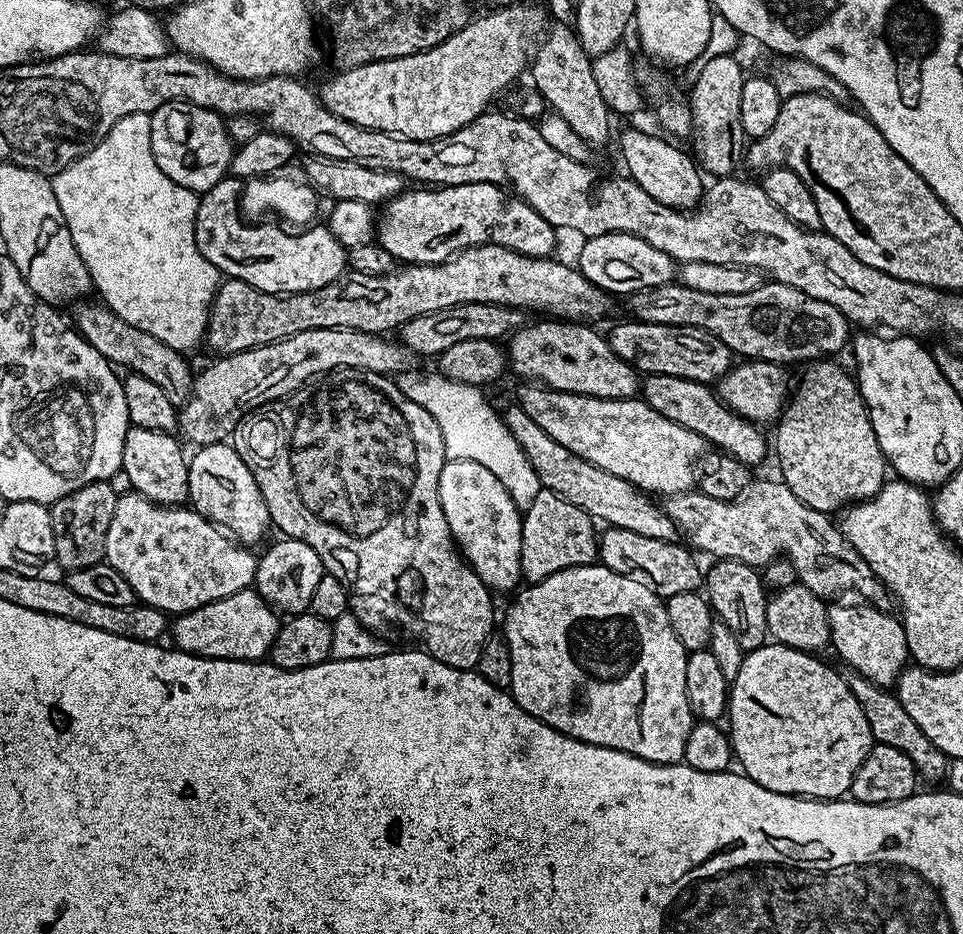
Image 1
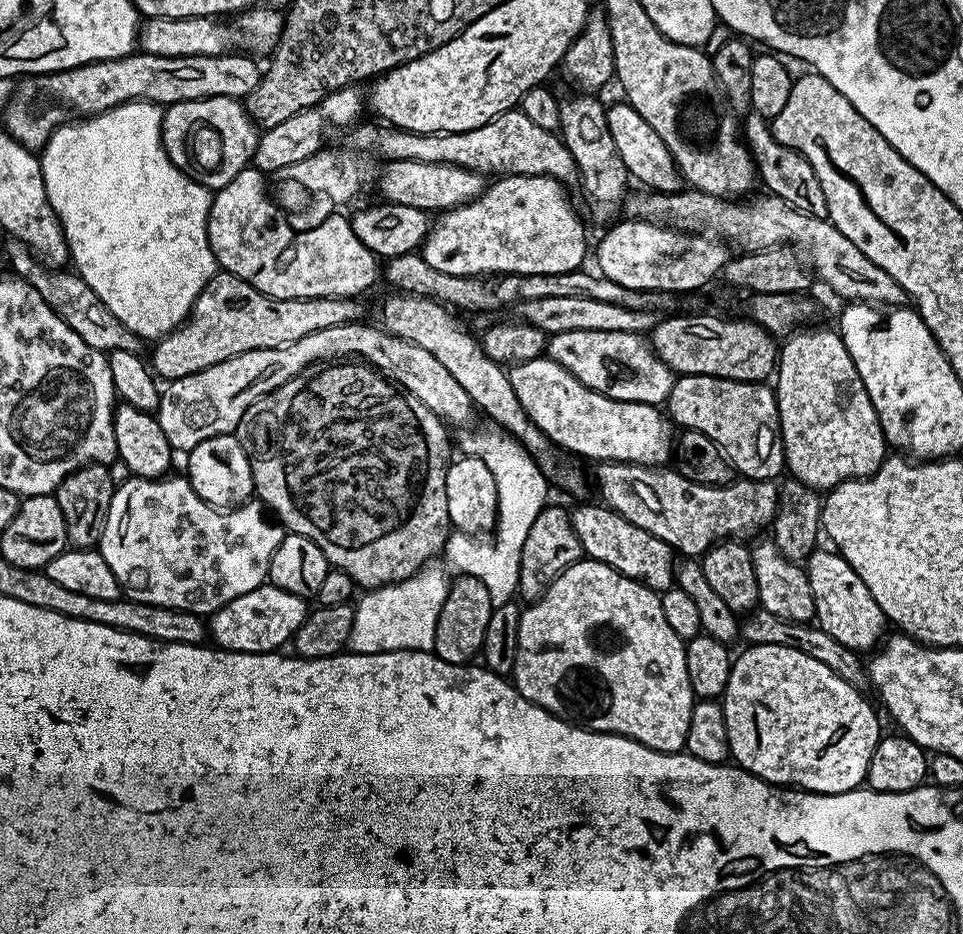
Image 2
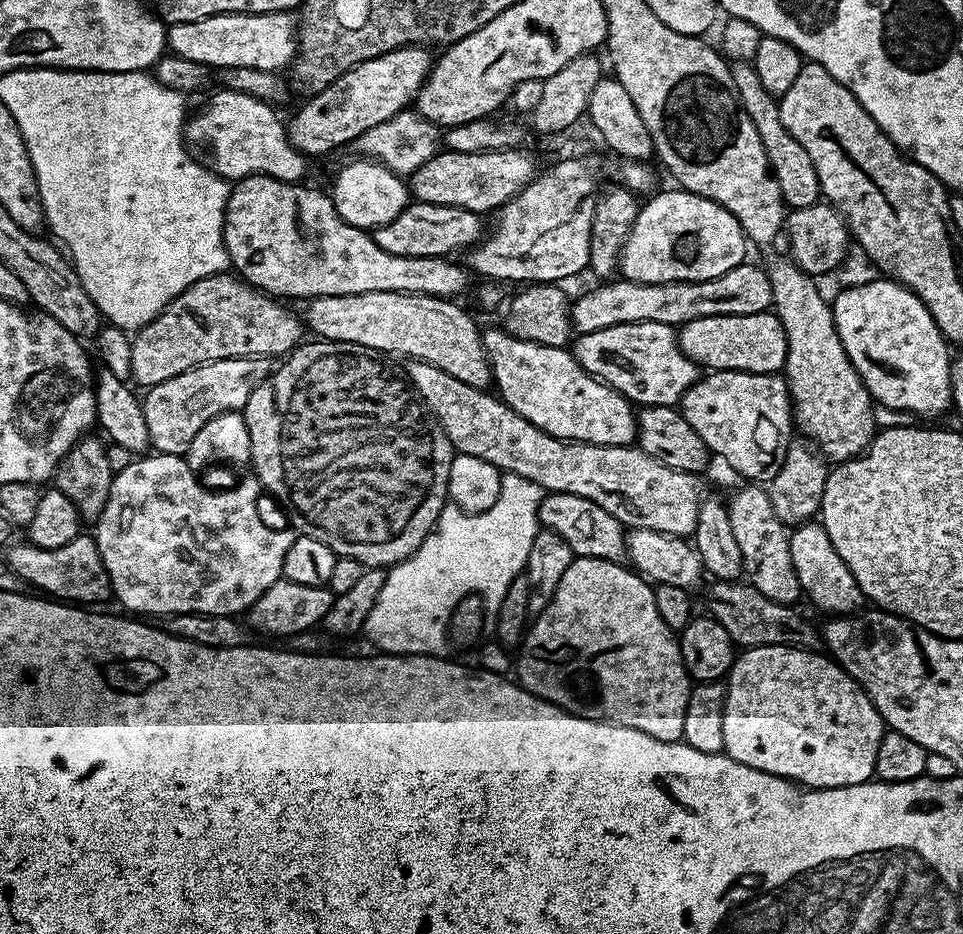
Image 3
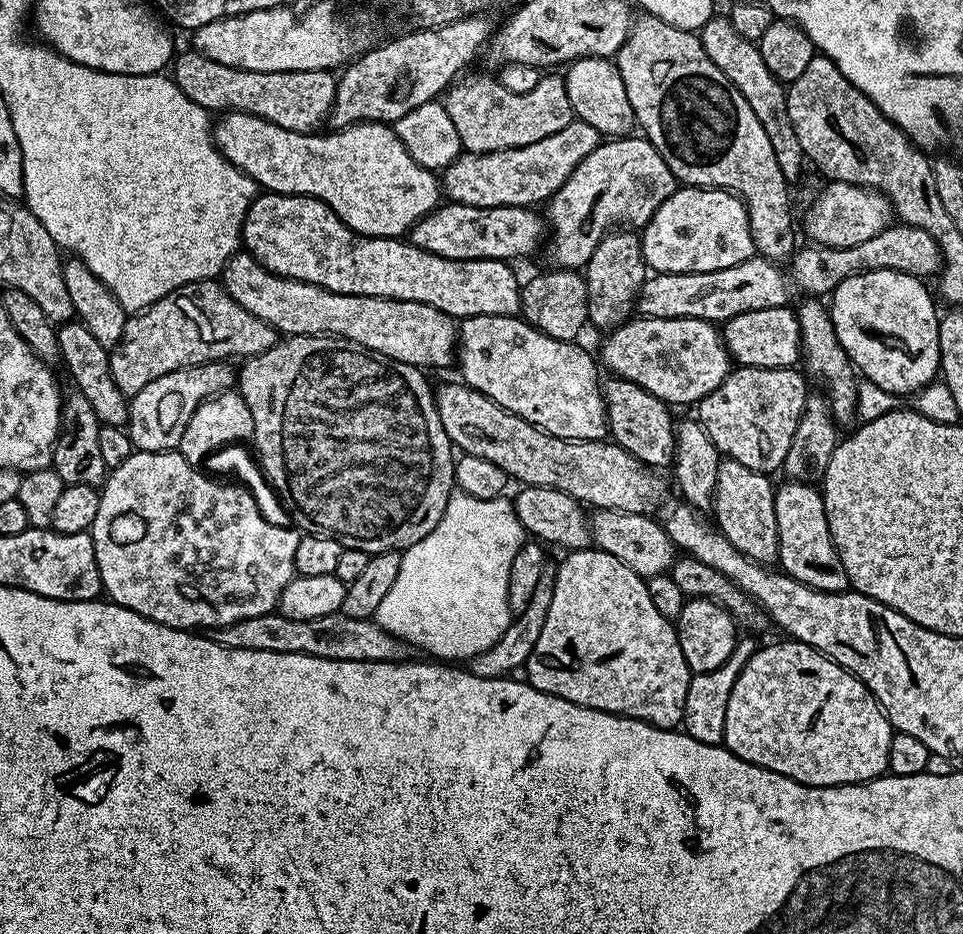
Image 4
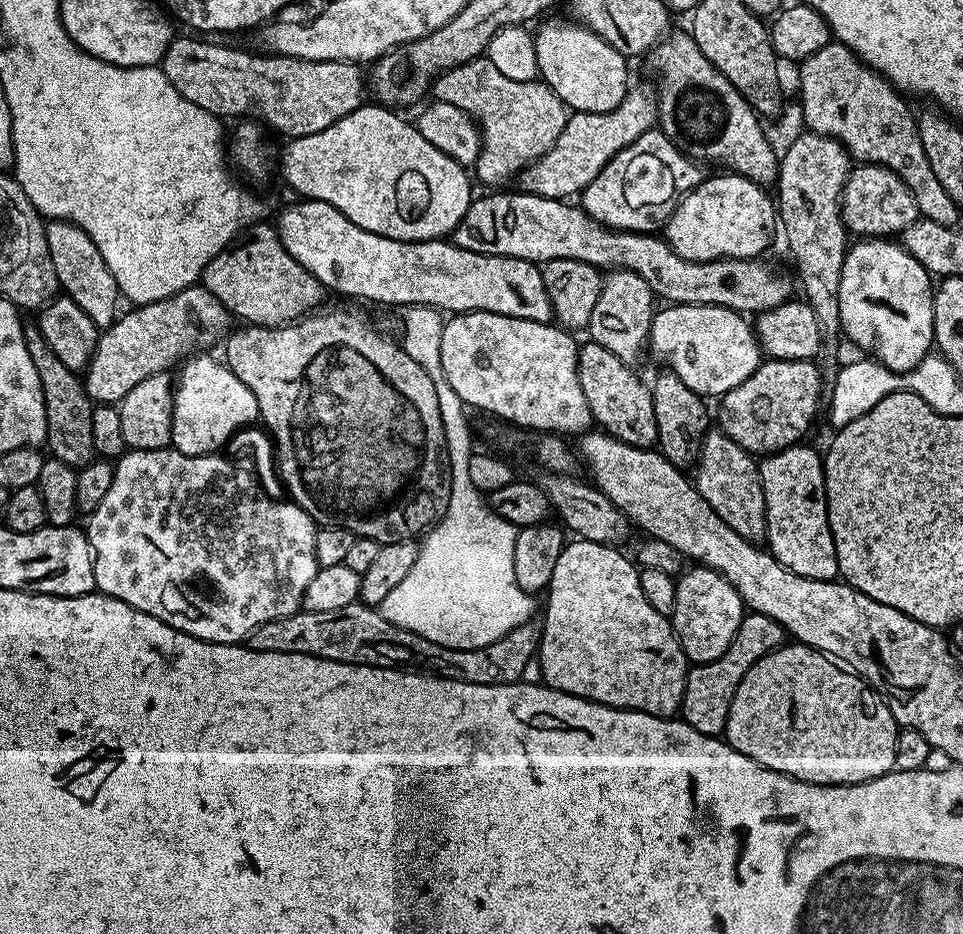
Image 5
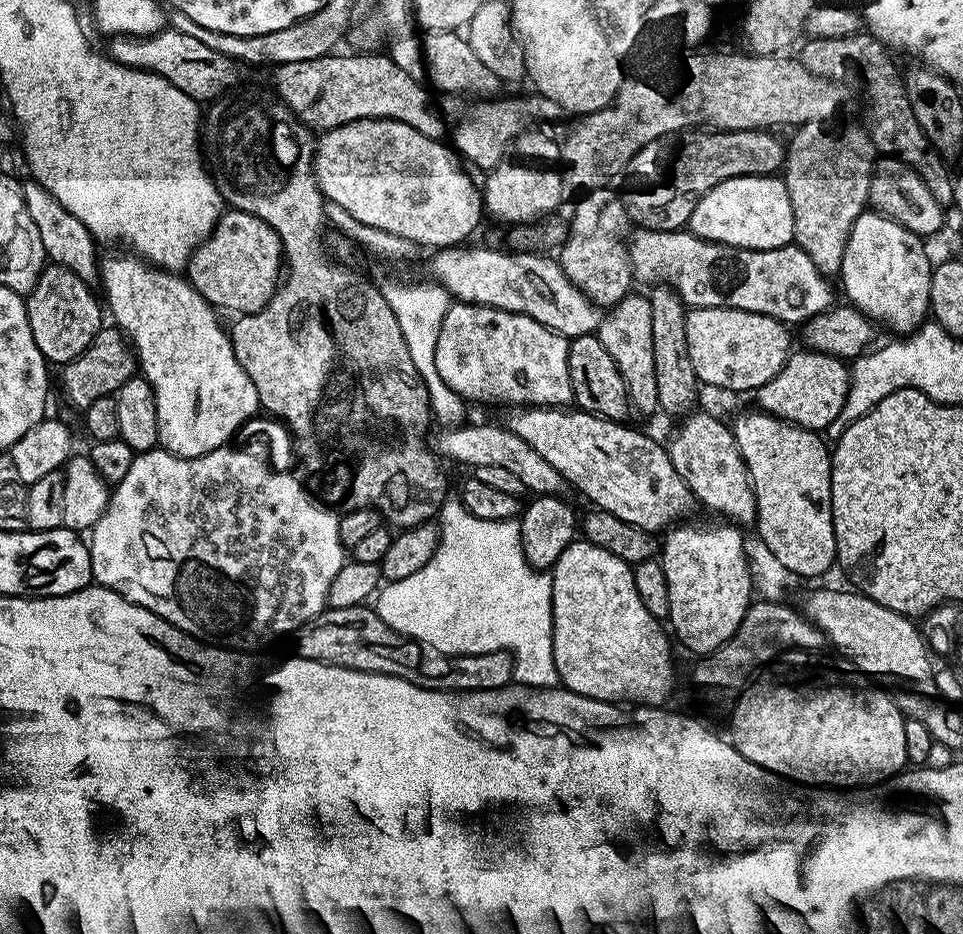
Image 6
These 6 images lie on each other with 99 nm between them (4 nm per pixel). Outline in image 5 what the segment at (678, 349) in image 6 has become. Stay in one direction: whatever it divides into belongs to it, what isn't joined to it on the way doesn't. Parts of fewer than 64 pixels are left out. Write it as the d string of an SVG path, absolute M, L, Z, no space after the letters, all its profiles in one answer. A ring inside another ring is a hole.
M664 370L664 373L662 373L656 381L651 381L650 387L652 389L652 401L654 402L654 422L656 423L656 444L658 445L658 451L660 455L667 458L675 468L681 470L691 469L696 461L700 459L700 443L704 441L704 437L707 436L710 431L710 425L708 425L708 408L704 405L707 404L705 397L699 396L694 390L690 390L690 386L686 386L686 382L682 382L682 378L678 378L671 370Z

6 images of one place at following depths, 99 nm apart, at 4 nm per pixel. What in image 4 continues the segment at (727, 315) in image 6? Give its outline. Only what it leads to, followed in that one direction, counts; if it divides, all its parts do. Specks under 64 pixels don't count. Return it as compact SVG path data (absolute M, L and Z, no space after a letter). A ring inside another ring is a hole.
M640 316L630 318L627 323L611 329L608 341L601 350L599 359L609 368L613 377L629 380L632 384L642 386L654 398L663 400L665 405L692 404L699 405L700 399L710 394L730 371L728 348L724 345L721 329L713 321L698 318L650 318Z

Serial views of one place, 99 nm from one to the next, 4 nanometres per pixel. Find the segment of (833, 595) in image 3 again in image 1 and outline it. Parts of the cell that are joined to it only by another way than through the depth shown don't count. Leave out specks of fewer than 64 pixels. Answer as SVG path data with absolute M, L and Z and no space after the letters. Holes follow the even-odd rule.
M867 602L860 604L836 604L828 608L830 622L830 644L845 661L847 667L854 669L862 678L881 686L895 685L900 673L909 667L910 657L904 625L895 615L892 616L880 606Z

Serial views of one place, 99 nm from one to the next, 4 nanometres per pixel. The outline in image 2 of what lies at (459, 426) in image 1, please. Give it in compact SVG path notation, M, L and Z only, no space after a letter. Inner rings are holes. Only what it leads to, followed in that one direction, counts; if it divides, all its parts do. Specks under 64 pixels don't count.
M488 428L462 433L460 448L464 456L478 457L491 472L496 474L498 490L494 529L496 544L476 542L475 535L453 531L444 544L442 560L453 568L453 573L477 576L483 580L493 605L498 605L509 603L517 595L520 586L518 570L522 558L522 542L526 542L526 534L530 534L530 526L534 526L534 518L538 518L540 511L549 503L550 481L520 443L503 431Z

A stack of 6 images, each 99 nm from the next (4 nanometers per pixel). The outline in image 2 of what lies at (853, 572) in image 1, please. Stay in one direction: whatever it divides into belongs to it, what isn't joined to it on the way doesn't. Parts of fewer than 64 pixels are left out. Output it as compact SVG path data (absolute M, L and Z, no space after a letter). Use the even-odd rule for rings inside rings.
M600 462L595 468L596 484L604 491L607 507L634 526L662 538L684 558L703 557L713 544L725 538L755 537L759 528L771 525L776 510L778 488L771 480L736 478L726 484L699 484L682 478L668 466Z

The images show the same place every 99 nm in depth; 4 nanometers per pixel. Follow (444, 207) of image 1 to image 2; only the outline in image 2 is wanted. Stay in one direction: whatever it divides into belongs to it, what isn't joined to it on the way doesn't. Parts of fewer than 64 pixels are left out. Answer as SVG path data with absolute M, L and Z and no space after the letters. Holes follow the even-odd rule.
M501 175L499 178L487 185L482 195L466 202L457 208L449 208L447 212L439 213L435 217L434 223L428 229L428 237L422 245L422 255L426 262L443 274L458 276L477 276L483 277L485 274L507 274L514 275L548 275L548 274L566 274L568 271L579 269L584 263L584 255L589 255L590 244L584 237L584 224L580 221L578 213L572 209L572 204L568 201L568 192L561 181L550 178L549 176L506 176Z

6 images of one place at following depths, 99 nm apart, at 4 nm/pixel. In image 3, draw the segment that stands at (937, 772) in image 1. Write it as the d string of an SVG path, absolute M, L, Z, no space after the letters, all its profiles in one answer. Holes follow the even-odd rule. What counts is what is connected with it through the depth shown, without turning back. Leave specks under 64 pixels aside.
M712 580L708 588L708 608L712 619L718 621L722 626L722 630L726 630L726 634L730 634L733 645L739 646L741 649L747 650L757 648L758 646L782 646L785 644L788 648L806 648L816 650L821 647L822 636L819 631L812 629L812 624L804 616L799 616L795 611L795 607L779 604L770 598L766 598L766 594L758 591L754 585L747 582L739 582L737 580Z

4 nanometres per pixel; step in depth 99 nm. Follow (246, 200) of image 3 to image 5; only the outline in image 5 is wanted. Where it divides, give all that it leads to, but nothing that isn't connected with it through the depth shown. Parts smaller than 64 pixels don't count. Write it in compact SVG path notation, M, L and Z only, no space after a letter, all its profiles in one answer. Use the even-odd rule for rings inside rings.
M301 199L300 204L292 204L289 208L284 208L280 212L280 217L274 220L276 233L280 235L280 241L285 250L318 282L324 285L325 289L341 292L344 296L357 296L360 300L373 300L376 304L400 304L399 306L411 306L413 304L425 304L427 308L435 308L444 314L459 314L462 312L493 312L503 316L513 316L523 320L533 320L534 322L549 323L553 319L552 303L546 294L546 286L542 282L542 271L537 265L522 258L510 258L509 256L487 256L486 254L474 254L474 250L462 250L457 244L449 242L447 239L439 240L395 240L374 234L370 230L362 230L350 218L346 218L334 206L330 206L321 200Z

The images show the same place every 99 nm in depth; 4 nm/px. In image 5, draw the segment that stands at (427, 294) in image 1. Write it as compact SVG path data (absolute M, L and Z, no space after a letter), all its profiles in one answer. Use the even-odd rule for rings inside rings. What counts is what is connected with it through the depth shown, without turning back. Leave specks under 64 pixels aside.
M203 286L184 288L170 298L131 310L133 312L125 311L116 323L99 333L96 352L83 373L84 388L96 404L119 405L124 396L142 382L142 378L167 373L172 370L168 368L175 369L201 350L211 349L208 348L211 344L219 345L234 324L232 313L227 312L222 302Z

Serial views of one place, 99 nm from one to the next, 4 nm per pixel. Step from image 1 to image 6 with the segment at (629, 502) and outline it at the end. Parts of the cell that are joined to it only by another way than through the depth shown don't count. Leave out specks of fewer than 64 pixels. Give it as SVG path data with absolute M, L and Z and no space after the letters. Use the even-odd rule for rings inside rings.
M228 210L220 217L220 223L204 241L194 250L188 260L186 279L189 284L206 298L206 302L217 310L243 314L262 310L276 293L276 288L282 279L282 265L284 264L284 247L278 234L266 222L254 218L245 212Z

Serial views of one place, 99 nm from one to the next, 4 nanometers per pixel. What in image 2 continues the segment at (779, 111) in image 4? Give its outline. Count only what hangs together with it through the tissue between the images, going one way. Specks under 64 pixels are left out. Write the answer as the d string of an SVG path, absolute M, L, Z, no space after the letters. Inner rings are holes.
M749 111L748 117L742 120L742 136L752 154L752 163L758 173L759 183L764 183L771 195L782 198L794 210L810 214L819 220L828 215L826 206L826 194L822 194L822 182L818 182L818 174L814 174L814 168L802 154L798 154L790 146L782 146L778 138L774 138L772 126L763 116L757 112Z

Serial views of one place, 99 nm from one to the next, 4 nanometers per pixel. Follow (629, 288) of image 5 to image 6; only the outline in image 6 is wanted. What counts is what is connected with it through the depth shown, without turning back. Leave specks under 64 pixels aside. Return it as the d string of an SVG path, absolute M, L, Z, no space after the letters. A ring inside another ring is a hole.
M629 294L603 313L598 329L606 354L618 366L622 382L628 391L628 402L640 412L656 412L658 408L658 386L654 379L654 330L650 330L650 302L648 296Z

